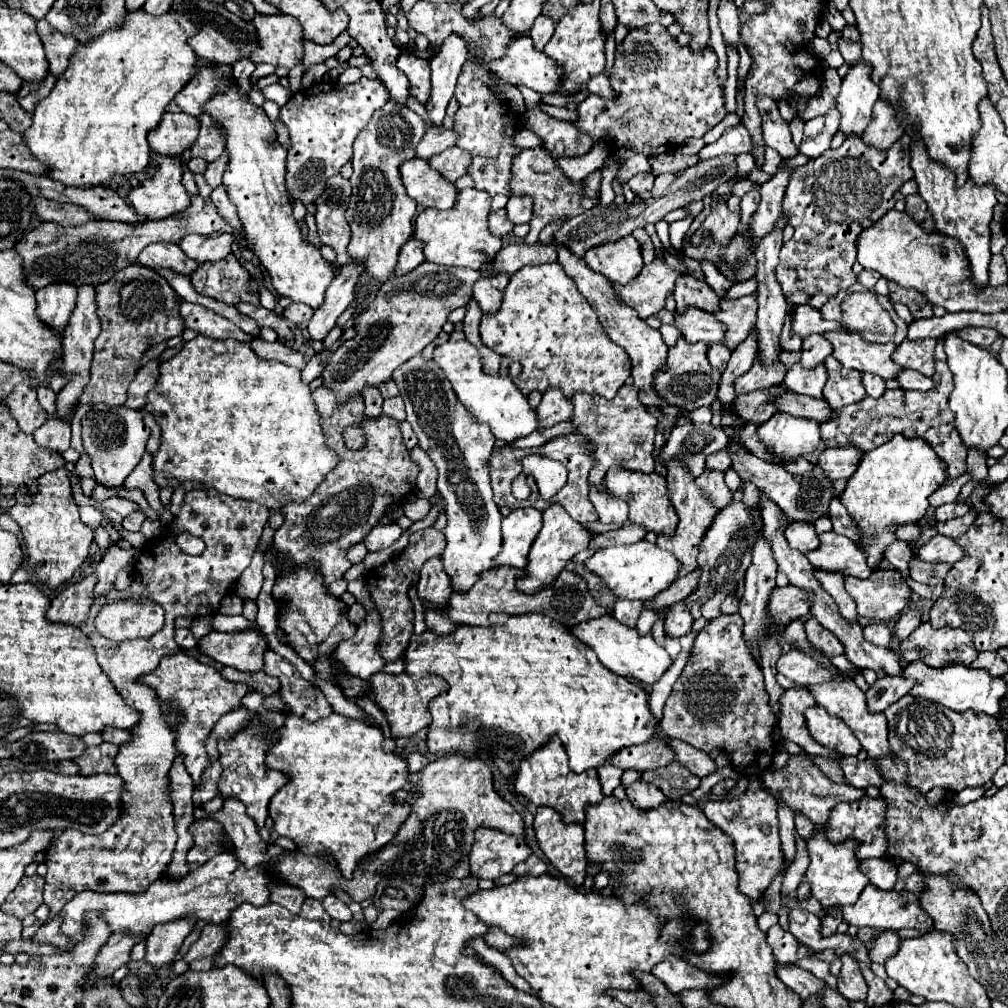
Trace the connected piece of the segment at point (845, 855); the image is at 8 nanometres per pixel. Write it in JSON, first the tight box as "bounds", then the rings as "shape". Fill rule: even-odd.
{"bounds":[802,832,868,908],"shape":[[[814,832],[806,840],[810,866],[808,866],[802,882],[812,886],[812,896],[822,904],[822,908],[854,904],[858,900],[860,892],[864,890],[864,886],[868,886],[868,878],[858,870],[858,858],[854,856],[856,844],[858,842],[850,840],[850,838],[840,844],[832,844],[822,832]]]}

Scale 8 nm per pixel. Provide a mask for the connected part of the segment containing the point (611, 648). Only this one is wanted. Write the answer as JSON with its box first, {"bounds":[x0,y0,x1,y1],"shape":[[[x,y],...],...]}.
{"bounds":[570,616,672,684],"shape":[[[604,616],[604,618],[594,618],[588,622],[582,622],[580,626],[572,626],[570,634],[574,634],[580,642],[584,642],[588,648],[592,648],[598,656],[598,660],[618,676],[634,676],[642,680],[644,684],[654,684],[672,664],[670,656],[662,646],[658,646],[652,638],[652,634],[640,636],[638,630],[628,628],[620,624],[614,616]]]}

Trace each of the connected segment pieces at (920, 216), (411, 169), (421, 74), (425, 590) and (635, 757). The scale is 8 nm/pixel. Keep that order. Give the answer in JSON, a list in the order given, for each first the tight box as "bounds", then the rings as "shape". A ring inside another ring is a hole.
[{"bounds":[904,194,934,232],"shape":[[[918,194],[906,196],[904,200],[906,200],[906,214],[908,214],[910,218],[914,218],[916,224],[918,224],[922,230],[934,232],[934,220],[932,220],[932,216],[930,216],[930,212],[928,212],[928,208],[926,208],[926,202],[924,202]]]},{"bounds":[400,158,458,210],"shape":[[[410,158],[408,162],[402,162],[400,174],[406,194],[414,198],[422,208],[448,210],[454,206],[458,194],[456,188],[452,182],[446,182],[440,172],[436,174],[436,170],[432,170],[426,160]]]},{"bounds":[398,54,432,104],"shape":[[[400,54],[398,56],[398,68],[410,80],[410,94],[422,104],[428,102],[428,94],[432,90],[432,84],[430,84],[430,62],[422,60],[418,56]]]},{"bounds":[418,558,452,606],"shape":[[[430,558],[420,572],[418,580],[418,596],[428,600],[430,604],[444,606],[452,594],[448,586],[448,574],[444,574],[442,558]]]},{"bounds":[606,740,674,770],"shape":[[[648,740],[638,746],[628,746],[624,750],[618,750],[608,758],[606,764],[618,766],[622,770],[654,770],[660,766],[670,764],[674,758],[674,752],[664,744],[664,740]]]}]

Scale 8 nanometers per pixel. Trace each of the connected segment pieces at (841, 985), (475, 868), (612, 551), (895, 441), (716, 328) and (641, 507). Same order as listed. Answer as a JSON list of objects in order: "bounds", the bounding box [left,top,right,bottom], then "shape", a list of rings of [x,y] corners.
[{"bounds":[838,954,868,1000],"shape":[[[842,954],[840,962],[842,970],[838,974],[838,992],[848,1000],[866,1000],[868,986],[864,982],[856,958],[852,958],[850,954]]]},{"bounds":[470,826,532,880],"shape":[[[480,826],[474,834],[470,852],[470,870],[478,878],[494,880],[512,872],[518,862],[524,862],[532,854],[530,846],[500,830]]]},{"bounds":[584,542,680,600],"shape":[[[636,542],[630,546],[610,546],[598,550],[584,562],[586,570],[596,574],[606,588],[620,600],[646,600],[668,588],[680,570],[680,562],[666,550],[660,550],[650,542]]]},{"bounds":[840,434,946,568],"shape":[[[896,434],[890,442],[864,454],[858,470],[846,482],[840,502],[846,506],[860,532],[858,546],[864,550],[868,566],[878,568],[884,562],[884,552],[892,542],[898,540],[896,530],[900,526],[918,522],[924,516],[928,496],[944,482],[944,478],[946,466],[922,438],[906,440],[904,436]]]},{"bounds":[674,306,724,344],"shape":[[[692,306],[692,310],[686,310],[686,314],[674,312],[674,326],[682,332],[684,340],[688,342],[702,340],[706,344],[714,344],[724,338],[724,326],[716,322],[712,314],[696,310],[696,306]]]},{"bounds":[604,466,678,536],"shape":[[[612,466],[612,470],[608,470],[608,474],[606,474],[604,484],[606,484],[606,490],[612,496],[622,498],[624,502],[628,502],[628,506],[630,506],[630,522],[640,524],[646,530],[652,530],[656,534],[664,534],[664,536],[674,534],[676,524],[678,524],[678,516],[676,516],[674,508],[670,506],[664,476],[660,476],[656,472],[650,472],[650,474],[630,472],[630,470],[624,470],[622,466]]]}]

